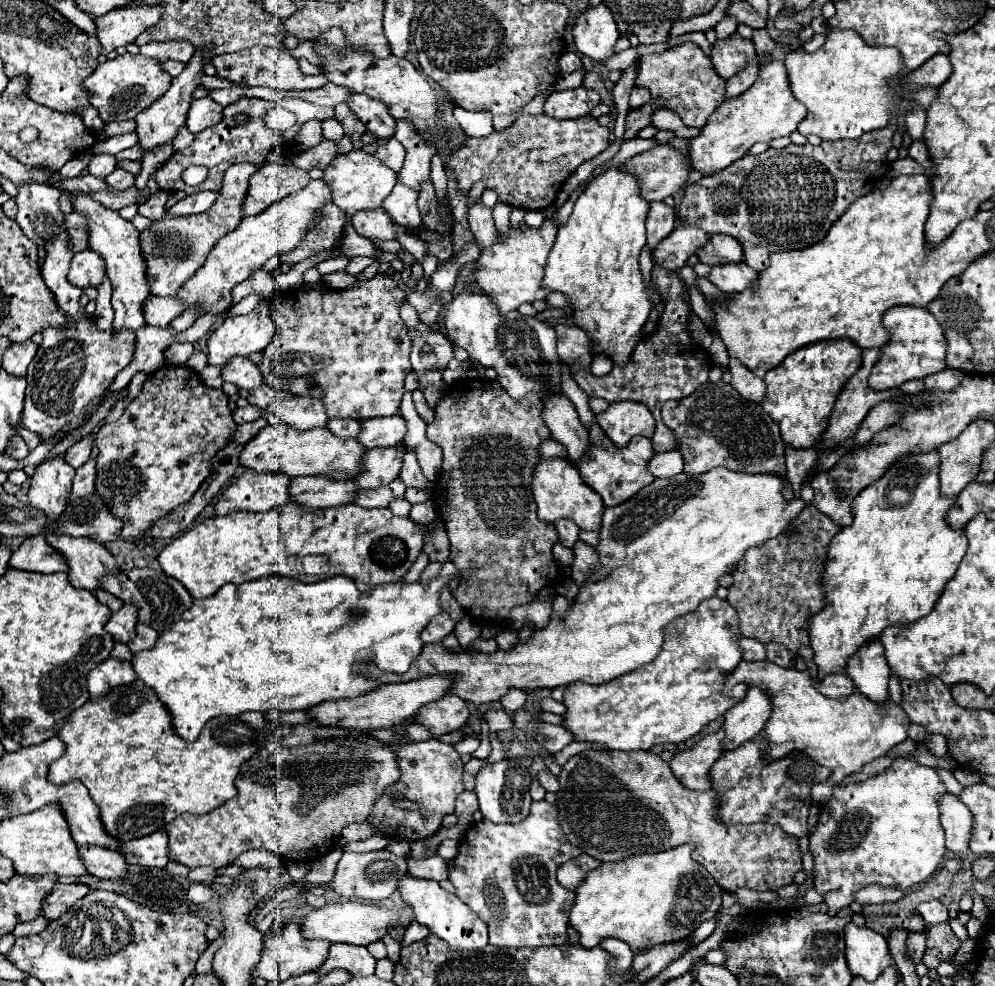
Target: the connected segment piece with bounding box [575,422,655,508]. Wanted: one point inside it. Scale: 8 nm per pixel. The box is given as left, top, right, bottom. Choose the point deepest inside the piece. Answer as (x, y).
(616, 474)

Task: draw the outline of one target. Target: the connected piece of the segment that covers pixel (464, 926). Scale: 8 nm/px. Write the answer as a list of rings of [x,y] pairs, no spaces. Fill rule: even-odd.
[[[403,876],[399,880],[399,892],[413,908],[415,920],[427,926],[433,936],[445,940],[451,950],[483,950],[487,946],[487,924],[483,924],[475,912],[471,912],[455,894],[445,892],[437,882]]]

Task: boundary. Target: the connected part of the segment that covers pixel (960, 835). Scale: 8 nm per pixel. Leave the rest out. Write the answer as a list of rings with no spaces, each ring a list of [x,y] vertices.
[[[953,794],[941,798],[941,824],[945,828],[947,850],[953,854],[967,854],[969,852],[969,838],[973,832],[973,816],[967,806]]]

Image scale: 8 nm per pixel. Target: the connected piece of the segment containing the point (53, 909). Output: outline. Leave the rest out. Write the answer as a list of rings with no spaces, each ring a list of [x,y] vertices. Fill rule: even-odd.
[[[59,884],[53,888],[53,892],[47,896],[45,900],[45,910],[43,916],[49,920],[59,918],[61,914],[65,914],[77,900],[81,900],[83,896],[87,896],[91,892],[91,888],[87,888],[85,884]]]

